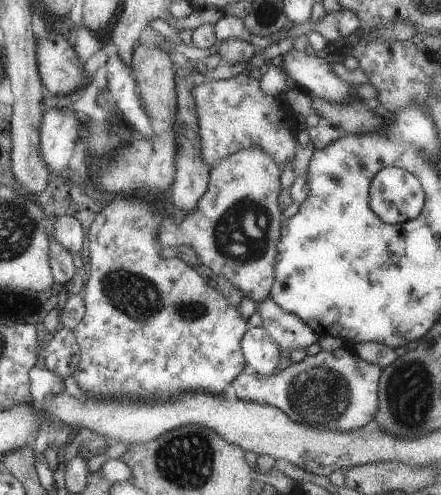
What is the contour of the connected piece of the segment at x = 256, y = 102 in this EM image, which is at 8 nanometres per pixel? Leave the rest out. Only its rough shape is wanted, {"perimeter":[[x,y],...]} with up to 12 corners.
{"perimeter":[[245,72],[194,85],[210,169],[259,148],[283,171],[301,150],[290,105]]}

